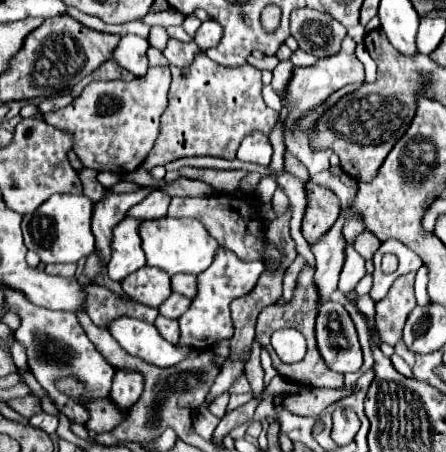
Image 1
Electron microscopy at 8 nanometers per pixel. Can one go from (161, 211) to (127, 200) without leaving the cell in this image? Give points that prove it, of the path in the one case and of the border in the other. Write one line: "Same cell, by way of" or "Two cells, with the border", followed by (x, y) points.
Two cells, with the border (128, 216), (128, 212), (134, 206), (141, 203), (153, 191), (158, 190)

